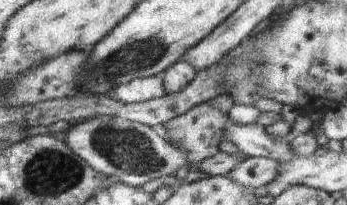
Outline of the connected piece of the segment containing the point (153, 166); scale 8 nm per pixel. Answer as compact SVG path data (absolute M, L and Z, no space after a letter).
M100 116L75 123L64 142L92 170L127 186L139 187L157 178L173 176L175 170L187 164L185 152L165 141L158 128L117 117Z

